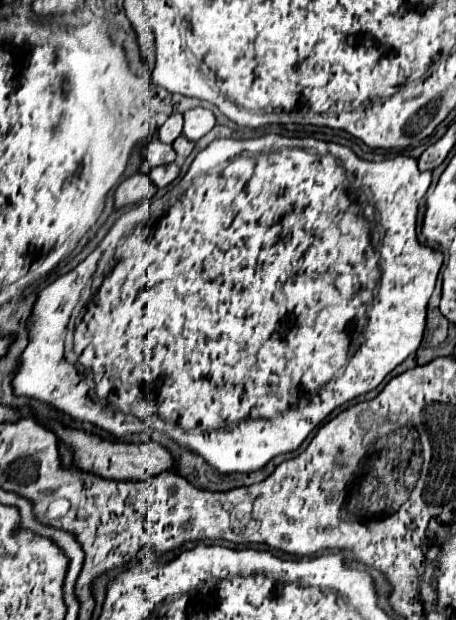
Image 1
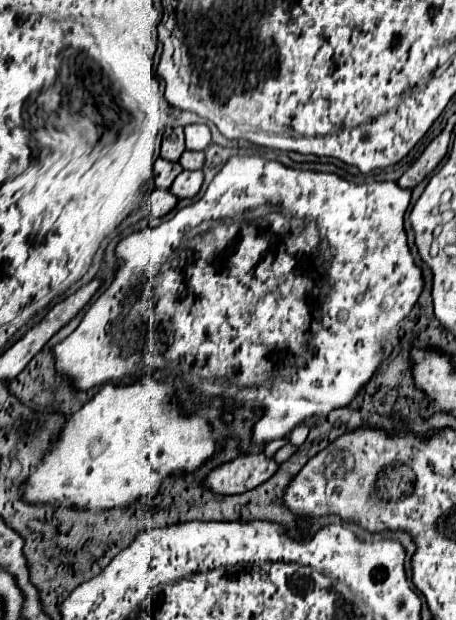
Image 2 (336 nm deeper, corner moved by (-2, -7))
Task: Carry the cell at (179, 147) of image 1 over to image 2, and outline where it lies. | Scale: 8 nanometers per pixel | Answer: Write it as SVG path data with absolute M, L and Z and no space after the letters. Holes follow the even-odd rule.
M186 150L180 156L178 162L182 164L184 170L200 170L204 166L204 152L190 152L190 150Z

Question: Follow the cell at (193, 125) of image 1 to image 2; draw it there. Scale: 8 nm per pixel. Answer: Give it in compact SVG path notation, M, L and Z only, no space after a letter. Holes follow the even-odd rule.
M190 124L184 128L184 134L188 150L204 150L210 144L210 130L206 124Z

